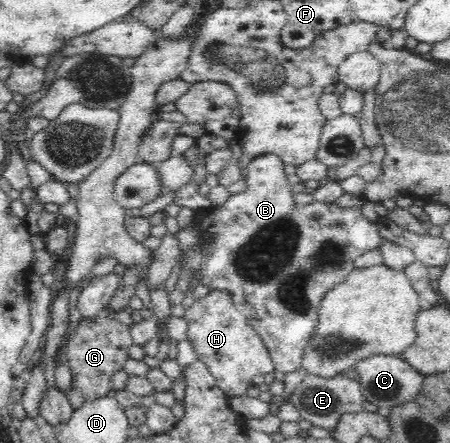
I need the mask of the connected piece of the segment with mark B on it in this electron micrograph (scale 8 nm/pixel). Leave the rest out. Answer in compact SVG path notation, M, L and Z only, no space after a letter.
M268 153L255 157L245 168L246 189L242 193L232 194L232 197L226 203L217 205L209 210L195 212L193 225L196 231L198 231L199 242L194 244L191 250L185 253L185 258L181 261L181 269L190 269L191 279L199 277L199 283L210 287L212 290L228 292L231 295L232 303L238 308L238 311L242 312L244 317L248 318L250 325L254 327L255 332L262 338L262 342L264 342L264 346L268 349L271 360L275 365L275 370L287 374L302 367L304 349L308 347L314 328L319 322L319 307L322 298L328 293L328 290L331 290L335 285L345 280L345 277L354 269L353 263L357 257L371 249L377 248L384 239L379 234L378 221L371 222L366 219L361 213L361 208L344 209L340 208L336 203L328 205L318 201L306 205L296 203L293 191L294 185L288 182L284 173L284 163L276 154Z

